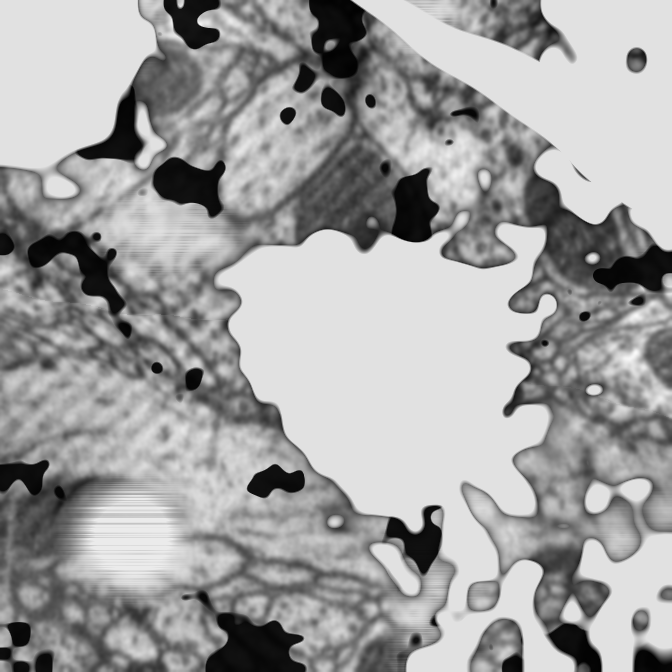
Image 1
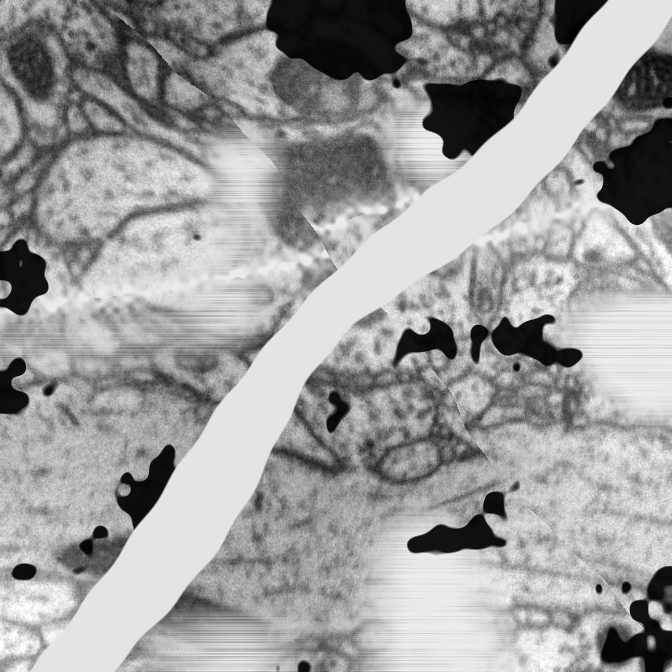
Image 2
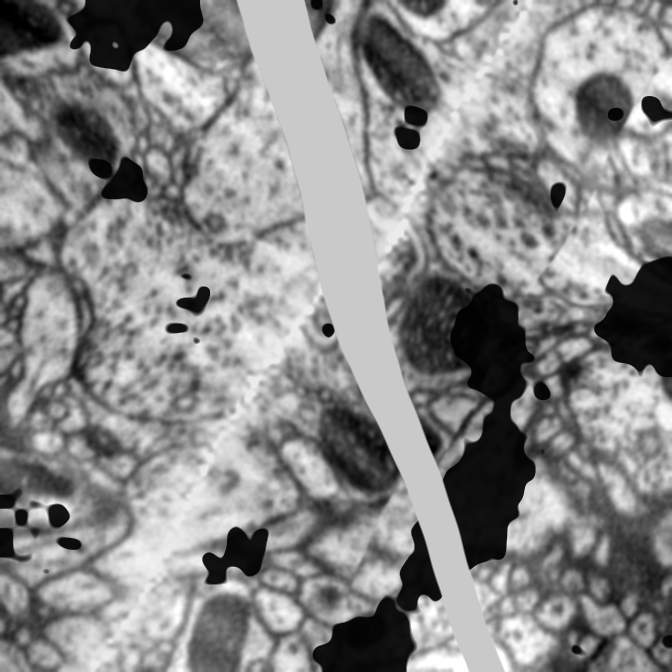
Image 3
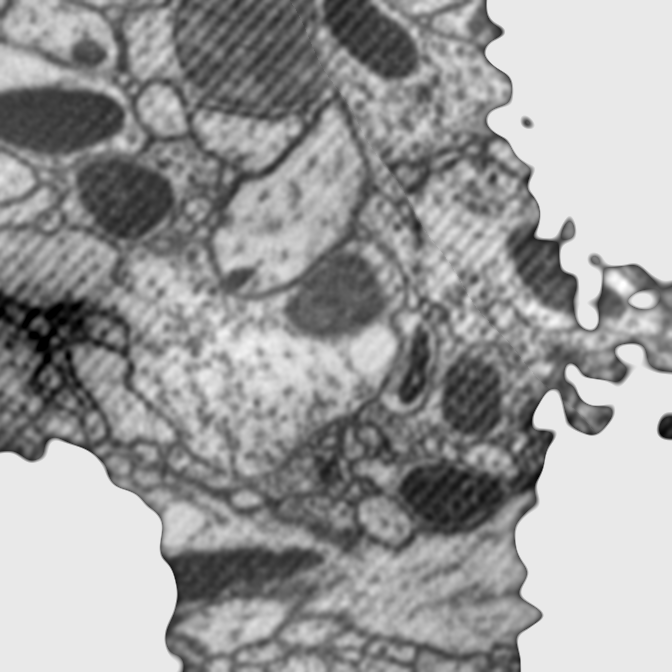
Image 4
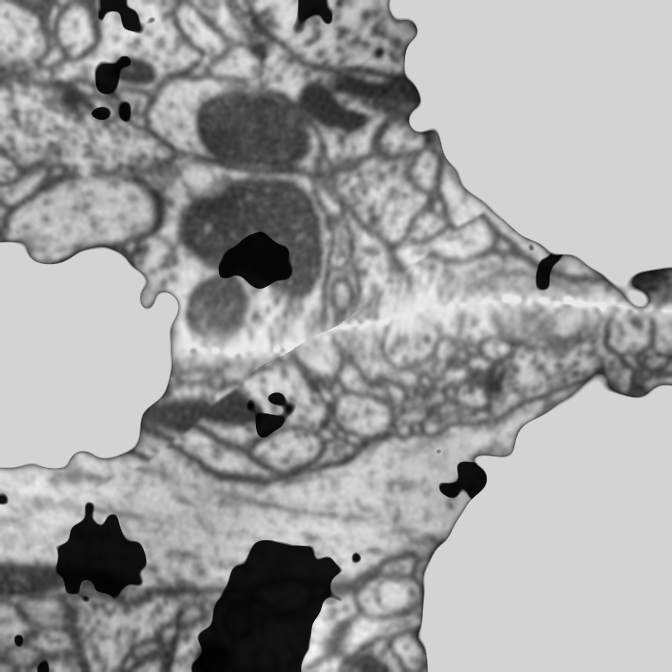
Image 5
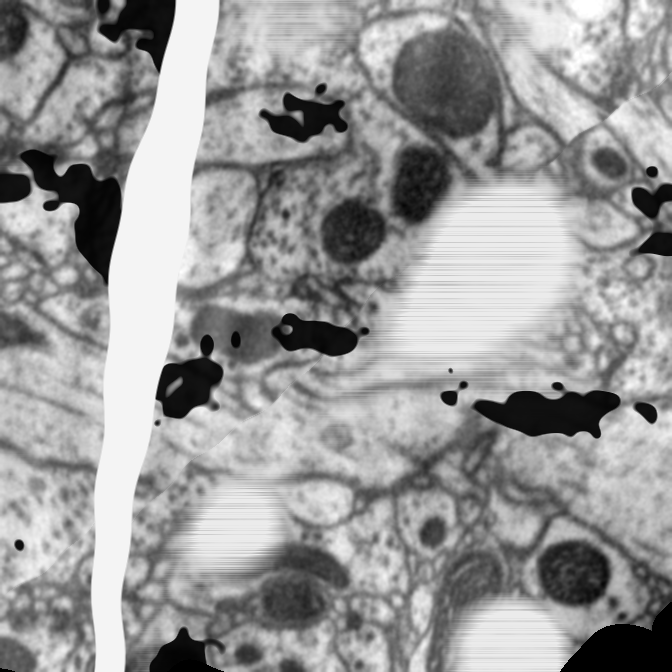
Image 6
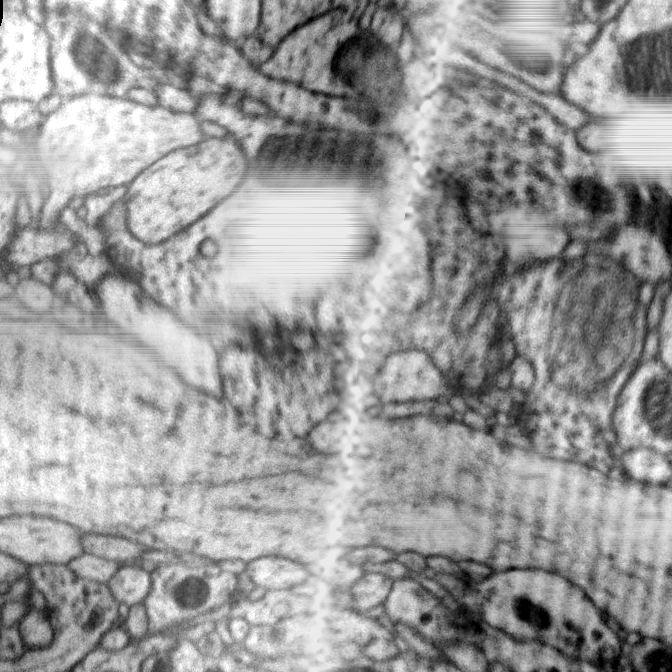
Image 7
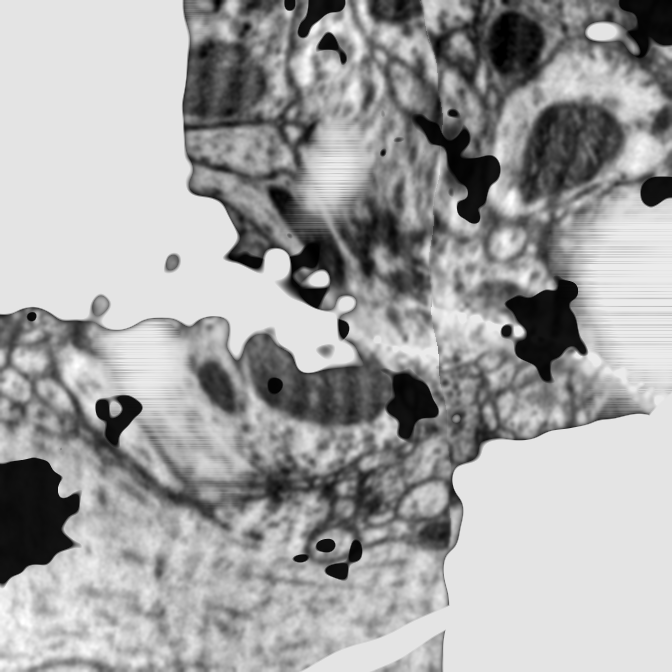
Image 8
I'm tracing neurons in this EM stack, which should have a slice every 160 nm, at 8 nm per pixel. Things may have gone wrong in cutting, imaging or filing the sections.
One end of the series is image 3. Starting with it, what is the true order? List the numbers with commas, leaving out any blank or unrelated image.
3, 4, 1, 8, 7, 2, 5, 6

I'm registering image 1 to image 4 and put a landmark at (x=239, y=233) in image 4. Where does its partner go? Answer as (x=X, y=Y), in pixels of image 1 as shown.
(x=274, y=121)

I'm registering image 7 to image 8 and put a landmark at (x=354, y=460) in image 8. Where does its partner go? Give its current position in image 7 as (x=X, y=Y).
(x=337, y=326)

